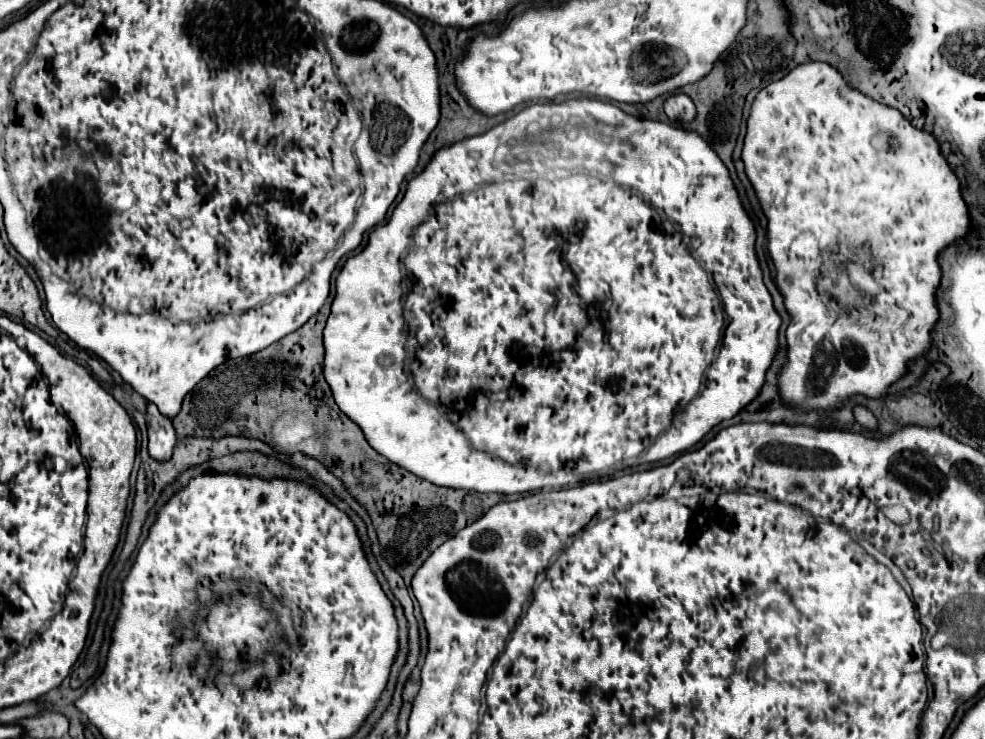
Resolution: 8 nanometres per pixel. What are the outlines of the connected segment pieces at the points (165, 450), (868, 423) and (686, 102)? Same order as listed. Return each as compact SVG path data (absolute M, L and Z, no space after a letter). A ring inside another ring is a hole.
M147 402L147 430L149 430L149 454L155 460L169 460L177 442L175 428L167 416L157 412L153 402Z
M855 406L855 408L853 408L853 416L855 416L855 420L857 420L863 428L875 430L877 420L875 420L875 416L873 416L865 406Z
M671 94L663 104L671 122L691 122L695 118L695 104L685 94Z

